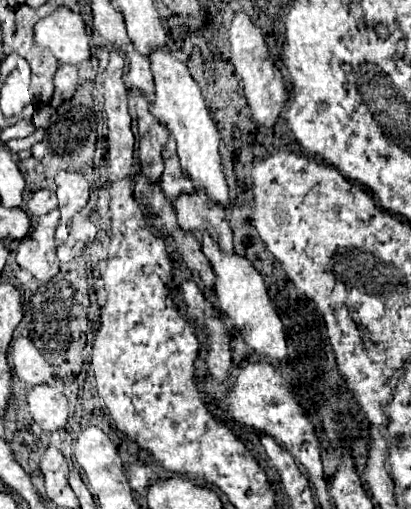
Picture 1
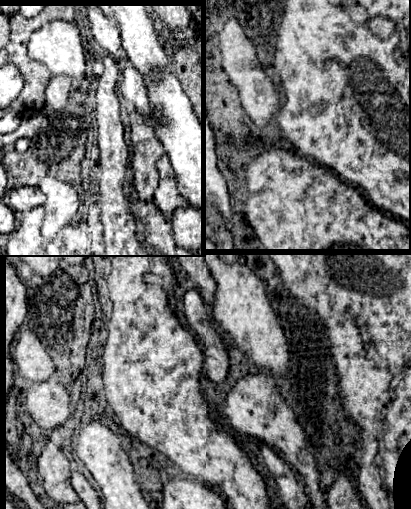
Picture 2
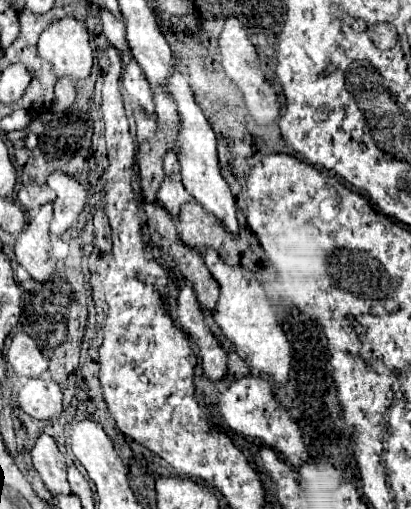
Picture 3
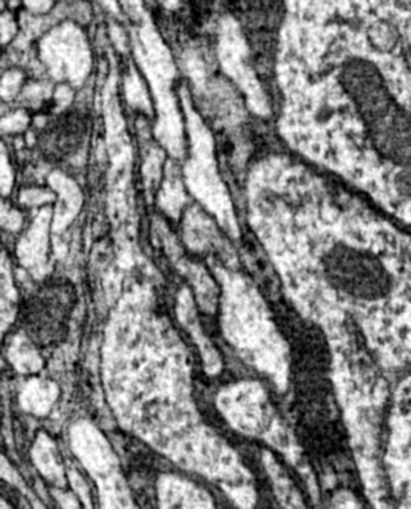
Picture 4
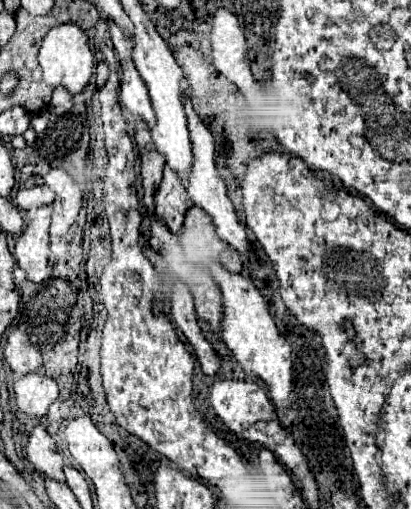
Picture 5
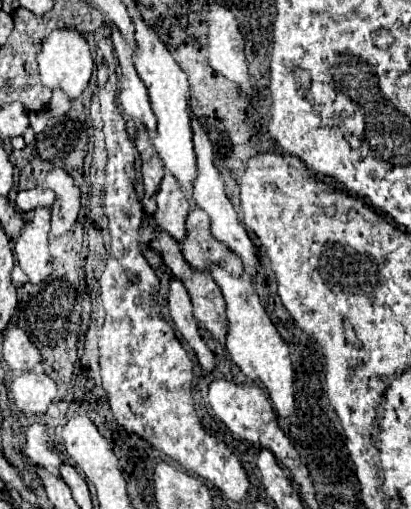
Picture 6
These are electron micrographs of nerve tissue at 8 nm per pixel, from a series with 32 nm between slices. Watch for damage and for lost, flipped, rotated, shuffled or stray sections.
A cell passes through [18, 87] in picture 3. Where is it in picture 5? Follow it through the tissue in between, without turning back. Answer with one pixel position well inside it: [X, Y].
[10, 83]

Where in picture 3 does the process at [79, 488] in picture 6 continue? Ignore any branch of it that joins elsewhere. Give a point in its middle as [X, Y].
[80, 486]

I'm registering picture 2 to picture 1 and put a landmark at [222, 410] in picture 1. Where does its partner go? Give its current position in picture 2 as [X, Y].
[225, 416]

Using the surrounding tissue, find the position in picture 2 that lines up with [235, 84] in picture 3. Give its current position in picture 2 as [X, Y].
[231, 81]

